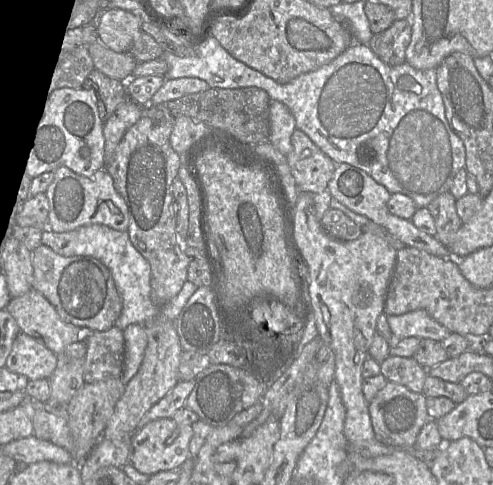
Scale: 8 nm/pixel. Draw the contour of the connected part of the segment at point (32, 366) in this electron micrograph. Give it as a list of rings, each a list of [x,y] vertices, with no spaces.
[[[19,333],[6,359],[5,368],[28,380],[49,379],[57,366],[56,355],[42,342]]]

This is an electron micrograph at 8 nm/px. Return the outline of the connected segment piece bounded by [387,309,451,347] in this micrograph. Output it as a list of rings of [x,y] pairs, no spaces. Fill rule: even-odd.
[[[423,309],[402,315],[388,316],[387,322],[392,332],[390,347],[396,346],[399,341],[408,337],[441,342],[451,334],[446,327],[435,321]]]

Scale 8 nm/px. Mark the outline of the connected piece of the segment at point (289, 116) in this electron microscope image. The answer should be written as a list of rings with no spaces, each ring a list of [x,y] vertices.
[[[270,101],[270,143],[287,156],[292,150],[291,136],[296,120],[289,108],[280,101]]]

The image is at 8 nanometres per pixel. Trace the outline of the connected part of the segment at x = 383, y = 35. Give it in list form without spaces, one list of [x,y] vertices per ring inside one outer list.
[[[395,20],[388,29],[373,35],[368,45],[383,62],[397,66],[406,62],[411,35],[411,20]]]

